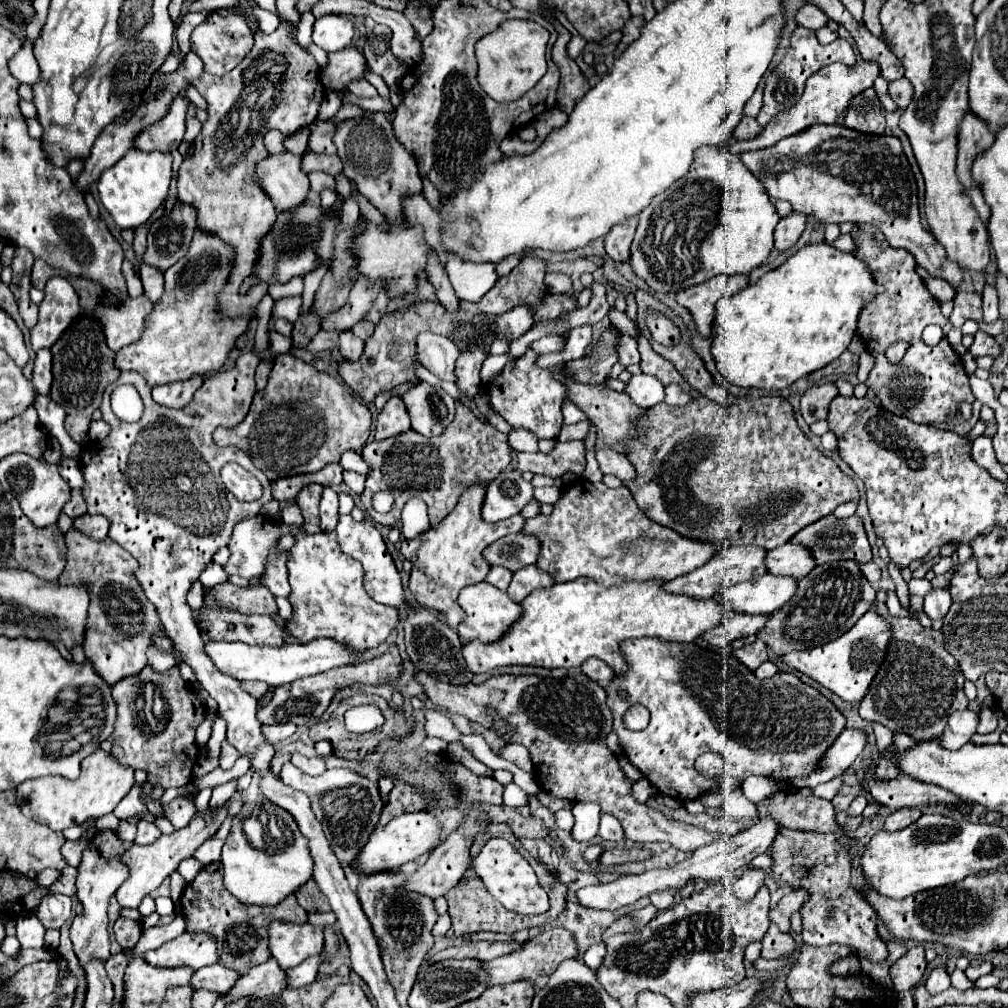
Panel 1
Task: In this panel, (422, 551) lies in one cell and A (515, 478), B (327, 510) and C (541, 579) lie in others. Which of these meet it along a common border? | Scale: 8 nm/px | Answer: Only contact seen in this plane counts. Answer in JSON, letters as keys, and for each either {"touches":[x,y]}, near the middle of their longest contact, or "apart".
{"A":{"touches":[487,520]},"B":"apart","C":"apart"}

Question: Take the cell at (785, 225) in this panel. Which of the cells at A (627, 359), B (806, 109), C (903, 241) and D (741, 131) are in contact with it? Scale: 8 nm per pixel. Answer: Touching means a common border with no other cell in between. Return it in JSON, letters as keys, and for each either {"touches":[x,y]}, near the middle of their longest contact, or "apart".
{"A":"apart","B":"apart","C":{"touches":[801,213]},"D":"apart"}

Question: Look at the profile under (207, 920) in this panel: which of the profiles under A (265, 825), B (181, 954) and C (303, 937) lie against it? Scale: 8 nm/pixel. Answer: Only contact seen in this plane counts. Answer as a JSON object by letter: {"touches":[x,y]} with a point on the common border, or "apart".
{"A":{"touches":[243,902]},"B":{"touches":[211,937]},"C":{"touches":[281,921]}}

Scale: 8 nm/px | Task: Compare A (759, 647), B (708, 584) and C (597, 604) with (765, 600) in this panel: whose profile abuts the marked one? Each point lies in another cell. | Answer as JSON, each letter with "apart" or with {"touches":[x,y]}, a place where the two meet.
{"A":"apart","B":{"touches":[740,582]},"C":{"touches":[724,603]}}

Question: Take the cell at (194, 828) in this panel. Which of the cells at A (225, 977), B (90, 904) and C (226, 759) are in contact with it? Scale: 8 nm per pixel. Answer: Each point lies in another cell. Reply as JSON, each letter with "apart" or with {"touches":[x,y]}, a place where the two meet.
{"A":"apart","B":{"touches":[127,868]},"C":"apart"}

